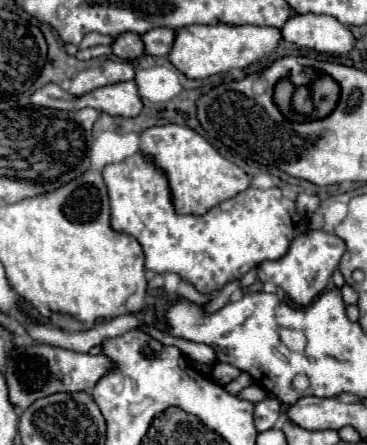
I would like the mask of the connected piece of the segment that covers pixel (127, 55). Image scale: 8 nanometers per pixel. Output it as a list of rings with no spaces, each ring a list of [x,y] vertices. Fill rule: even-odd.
[[[123,33],[113,43],[113,53],[123,61],[133,61],[141,55],[145,55],[145,45],[139,35],[135,33]]]

